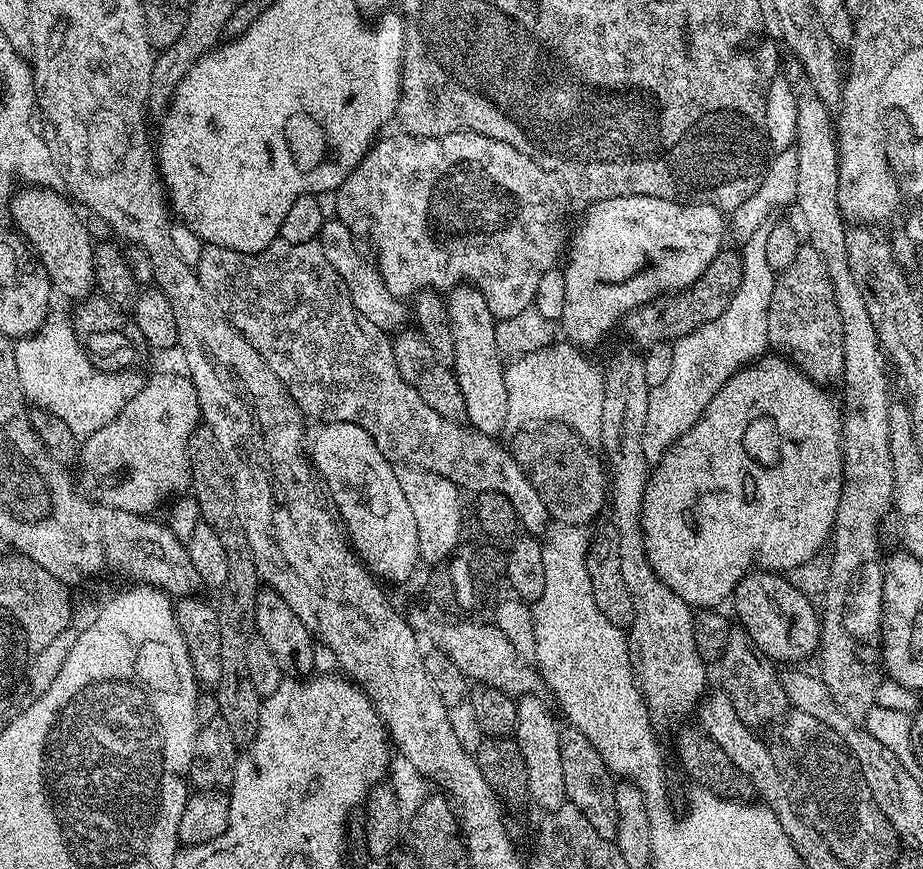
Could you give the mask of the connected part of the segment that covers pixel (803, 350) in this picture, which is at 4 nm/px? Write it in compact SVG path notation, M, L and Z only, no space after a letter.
M802 244L794 256L794 261L784 272L779 273L774 294L771 295L770 310L767 312L769 347L789 359L799 371L821 386L839 385L843 374L844 339L841 315L838 314L835 298L824 256L811 245Z

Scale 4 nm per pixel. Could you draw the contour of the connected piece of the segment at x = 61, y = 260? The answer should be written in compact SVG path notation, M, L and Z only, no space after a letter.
M28 186L12 197L11 223L42 262L53 289L69 296L72 302L79 302L94 288L94 239L75 210L67 195L51 188Z

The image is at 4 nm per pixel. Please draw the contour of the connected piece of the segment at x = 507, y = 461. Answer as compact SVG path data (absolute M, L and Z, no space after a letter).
M278 238L261 252L235 252L210 244L202 248L195 269L202 285L218 302L222 314L258 350L270 370L278 374L305 417L312 419L313 416L324 424L354 422L374 438L378 450L382 450L393 465L405 464L423 472L433 472L449 480L457 489L465 488L471 494L497 491L510 500L525 533L537 538L547 533L550 517L546 502L538 498L538 490L530 486L530 478L526 478L511 451L505 445L503 448L499 439L442 418L418 398L418 390L414 390L414 386L398 374L398 366L394 366L389 333L374 326L374 322L369 322L354 306L338 270L326 262L326 254L322 254L319 243L295 244Z

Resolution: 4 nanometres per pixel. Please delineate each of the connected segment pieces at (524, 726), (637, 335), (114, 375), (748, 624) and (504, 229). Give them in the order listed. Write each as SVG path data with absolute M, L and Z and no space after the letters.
M539 695L522 696L516 700L516 731L514 739L518 742L518 750L522 750L522 758L526 758L526 778L528 779L528 798L534 805L545 813L558 810L565 804L566 797L566 774L562 774L562 750L560 741L562 739L562 728L556 725L552 712L540 701Z
M722 250L710 262L704 273L682 292L671 296L660 296L656 300L651 300L648 304L641 304L631 309L630 315L623 321L622 328L632 335L632 340L637 349L647 350L652 344L666 344L681 340L686 334L698 330L706 322L714 322L726 306L734 298L738 290L740 280L744 277L741 253L739 251L728 252Z
M56 314L49 315L32 336L17 339L14 347L25 400L29 405L45 408L50 414L62 418L77 438L87 438L102 430L106 422L114 422L122 406L138 394L145 382L145 377L139 376L136 370L103 372L95 368L74 334L71 319L64 317L63 320Z
M754 570L739 580L738 586L732 595L732 603L738 616L737 623L750 634L751 640L756 648L770 657L774 662L798 662L819 651L821 619L817 610L814 608L807 596L796 588L785 575L775 572L765 572Z
M398 132L396 136L385 138L379 139L369 149L362 163L347 176L334 196L336 196L337 219L347 226L354 237L361 241L366 240L378 252L377 267L387 284L387 289L397 299L406 300L421 291L446 292L462 285L476 287L486 298L490 312L497 321L511 319L530 308L535 303L539 279L547 270L559 263L557 260L559 256L561 259L574 230L574 219L572 220L574 203L561 179L548 173L536 161L512 148L510 144L478 133L476 140L472 140L472 132L452 132L449 135L436 137L417 137Z

